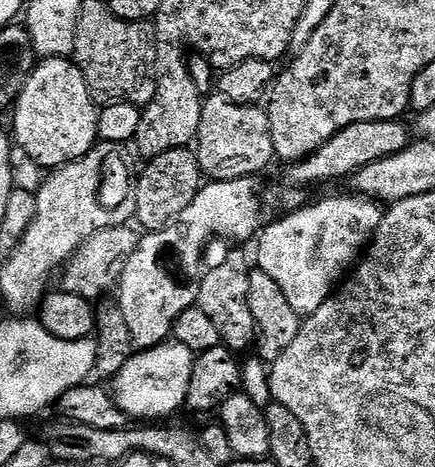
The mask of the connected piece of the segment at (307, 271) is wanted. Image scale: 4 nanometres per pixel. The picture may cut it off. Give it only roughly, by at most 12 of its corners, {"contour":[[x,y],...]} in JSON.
{"contour":[[352,192],[267,223],[255,265],[298,315],[326,304],[382,224]]}

